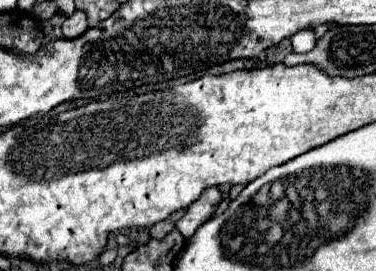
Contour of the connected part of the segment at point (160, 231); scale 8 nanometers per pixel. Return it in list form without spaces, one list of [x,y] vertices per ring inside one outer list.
[[[179,209],[177,213],[169,215],[165,221],[161,221],[161,223],[153,225],[153,227],[151,227],[151,237],[155,237],[155,239],[163,239],[163,237],[165,237],[173,227],[175,227],[177,219],[179,219],[179,217],[183,217],[183,213],[185,213],[185,209]]]

